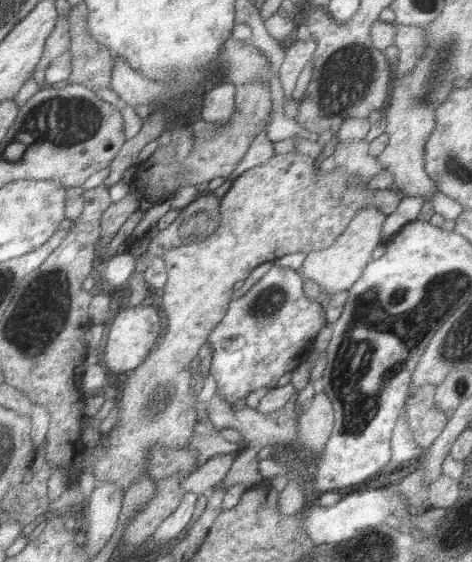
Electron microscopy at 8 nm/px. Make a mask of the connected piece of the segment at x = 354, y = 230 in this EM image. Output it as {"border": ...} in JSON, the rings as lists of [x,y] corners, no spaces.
{"border":[[[364,207],[354,215],[354,219],[348,223],[344,233],[332,243],[332,247],[306,253],[306,259],[300,267],[300,277],[314,281],[320,287],[320,291],[324,291],[328,297],[348,291],[364,275],[366,265],[372,261],[372,251],[376,245],[380,245],[384,221],[386,215],[380,213],[376,207]]]}

